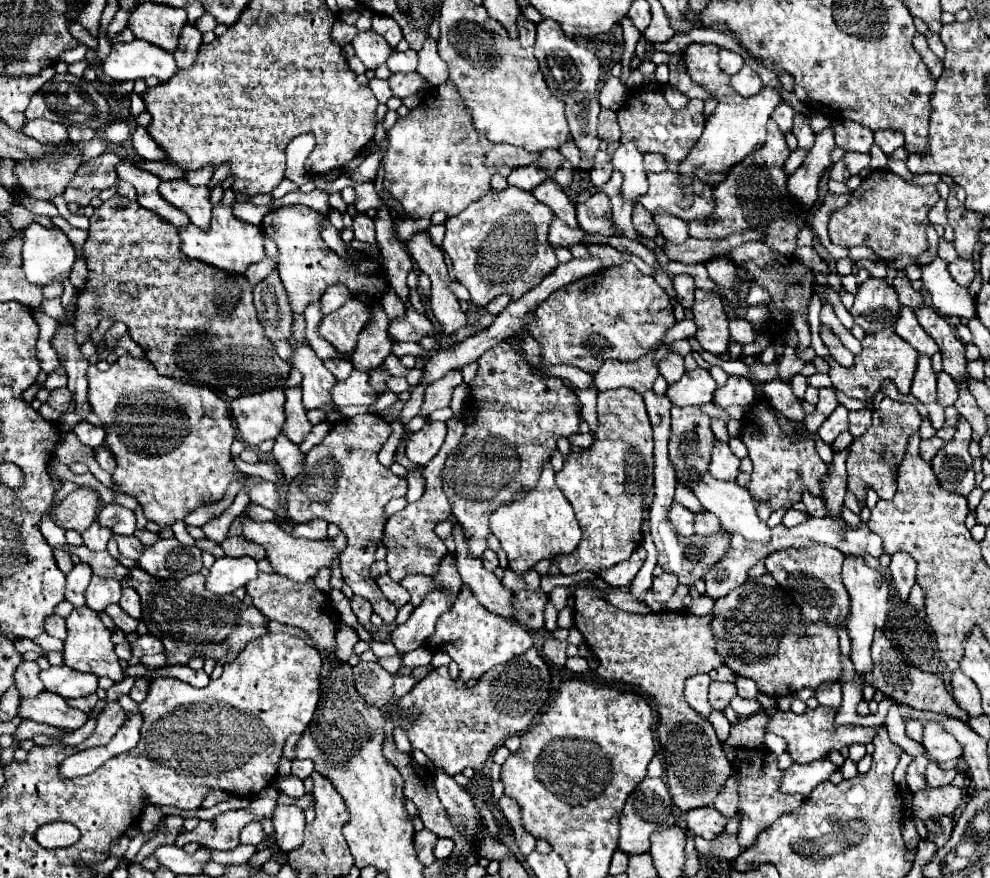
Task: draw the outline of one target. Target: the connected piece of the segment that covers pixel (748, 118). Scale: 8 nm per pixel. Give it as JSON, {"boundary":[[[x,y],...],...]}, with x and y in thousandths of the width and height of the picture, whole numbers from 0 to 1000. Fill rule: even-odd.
{"boundary":[[[772,99],[766,108],[754,110],[752,117],[725,117],[723,126],[715,133],[713,145],[709,156],[705,158],[705,163],[699,167],[699,172],[695,174],[695,179],[689,183],[687,188],[687,199],[689,199],[689,208],[691,208],[691,220],[693,224],[687,229],[687,236],[695,236],[695,231],[699,229],[699,215],[697,208],[701,204],[701,195],[699,188],[703,186],[705,190],[711,190],[713,195],[731,195],[735,188],[747,186],[752,179],[756,179],[760,172],[764,172],[768,165],[772,165],[774,158],[774,140],[780,131],[780,126],[790,117],[790,108],[786,101],[782,99]]]}

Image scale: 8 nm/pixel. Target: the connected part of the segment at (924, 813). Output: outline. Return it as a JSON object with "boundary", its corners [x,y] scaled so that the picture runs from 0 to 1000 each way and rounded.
{"boundary":[[[964,894],[935,896],[921,905],[921,924],[931,935],[949,928],[964,928],[964,924],[972,915],[972,908],[974,901]]]}

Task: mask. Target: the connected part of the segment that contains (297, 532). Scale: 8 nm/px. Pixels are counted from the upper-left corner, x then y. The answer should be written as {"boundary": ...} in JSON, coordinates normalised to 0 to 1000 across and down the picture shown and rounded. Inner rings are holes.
{"boundary":[[[317,591],[317,593],[311,593],[311,596],[299,598],[295,603],[295,609],[297,612],[307,612],[307,614],[313,614],[313,616],[323,616],[323,614],[327,616],[327,614],[331,614],[329,600],[331,600],[331,596],[327,591]]]}

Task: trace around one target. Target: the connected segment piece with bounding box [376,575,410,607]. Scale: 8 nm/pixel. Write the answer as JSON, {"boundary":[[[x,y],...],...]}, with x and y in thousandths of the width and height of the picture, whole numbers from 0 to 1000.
{"boundary":[[[384,655],[380,659],[380,664],[382,664],[384,673],[390,678],[390,682],[394,682],[400,691],[406,691],[406,689],[410,689],[414,685],[412,673],[404,664],[398,664],[396,659],[392,659],[392,655]]]}

